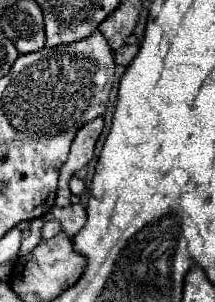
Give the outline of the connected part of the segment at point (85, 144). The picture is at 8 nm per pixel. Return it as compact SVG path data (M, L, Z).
M97 117L97 119L89 121L89 123L85 123L77 131L77 135L75 135L75 139L71 143L69 159L67 159L67 163L60 169L55 201L57 207L69 205L69 197L72 196L72 193L68 188L68 181L77 169L81 169L83 165L87 165L89 159L93 157L93 149L95 149L95 143L97 143L97 137L101 135L101 131L103 131L103 117Z

